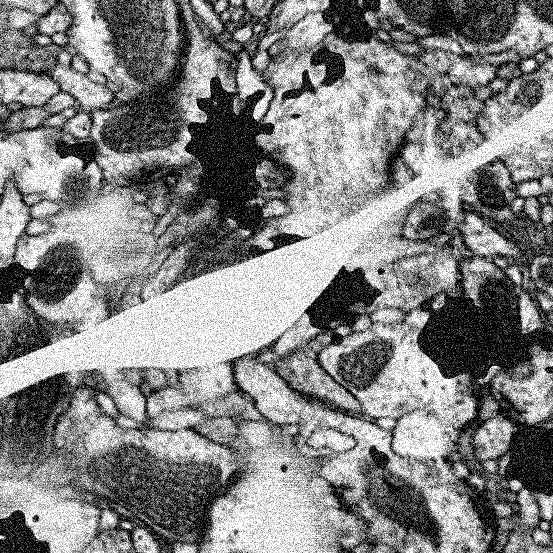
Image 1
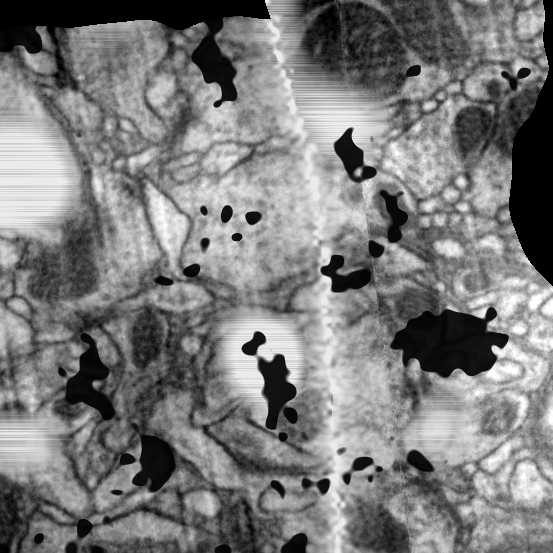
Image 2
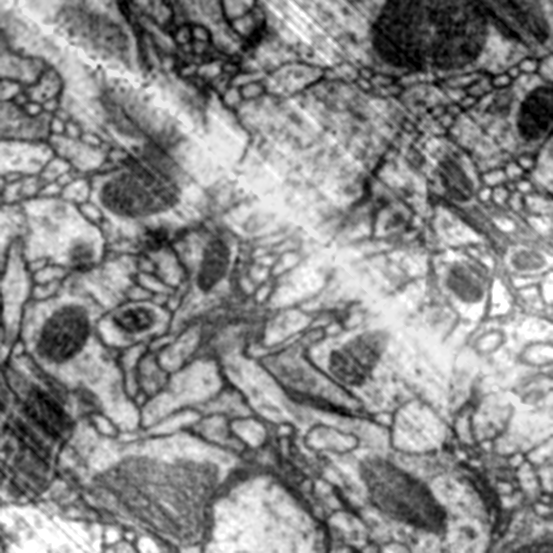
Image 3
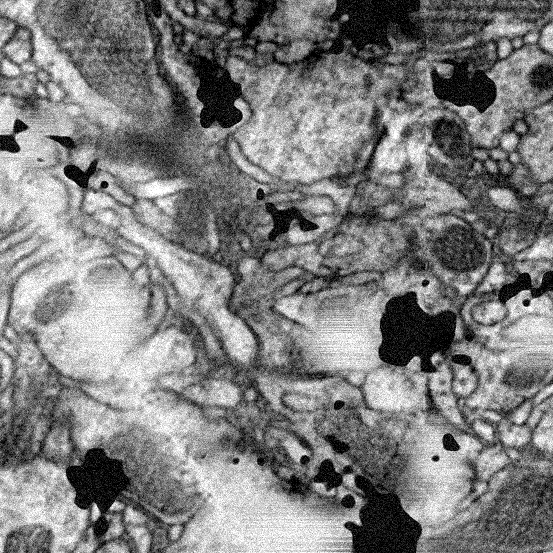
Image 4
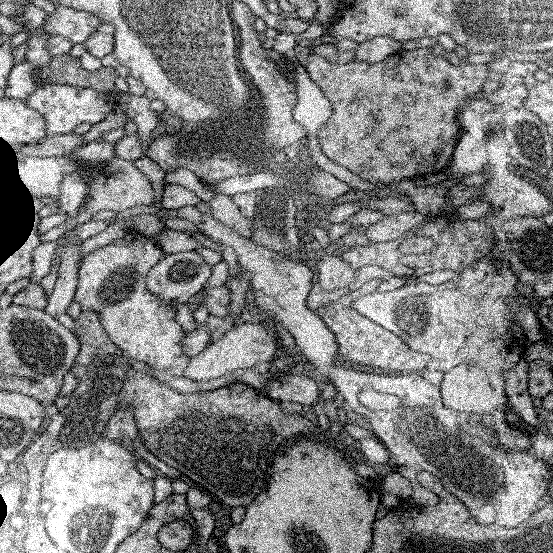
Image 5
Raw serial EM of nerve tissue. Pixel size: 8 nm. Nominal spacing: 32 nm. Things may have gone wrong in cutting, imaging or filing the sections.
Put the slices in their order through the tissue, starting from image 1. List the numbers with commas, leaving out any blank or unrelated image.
1, 3, 2, 5, 4

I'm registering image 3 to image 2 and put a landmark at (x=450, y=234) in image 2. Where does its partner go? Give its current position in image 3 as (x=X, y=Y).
(x=506, y=211)

